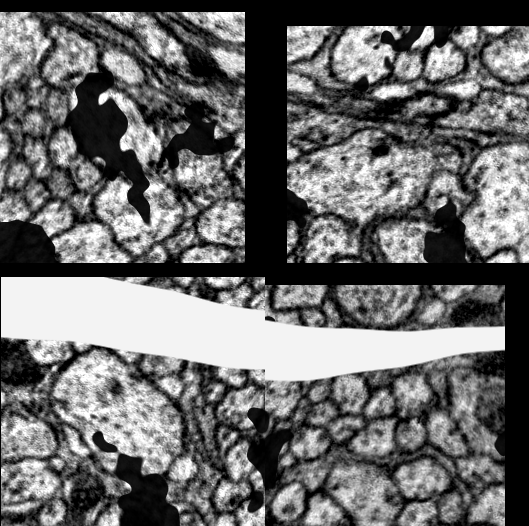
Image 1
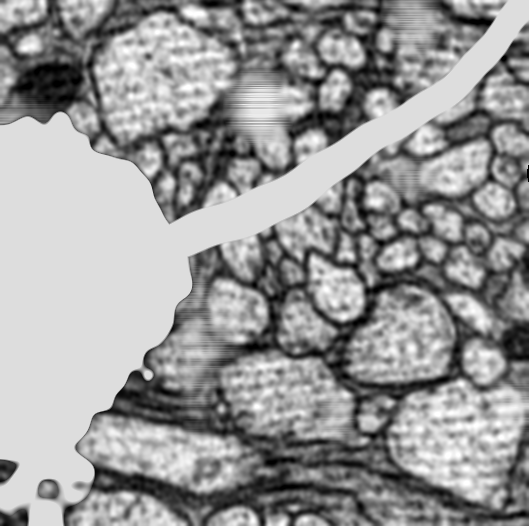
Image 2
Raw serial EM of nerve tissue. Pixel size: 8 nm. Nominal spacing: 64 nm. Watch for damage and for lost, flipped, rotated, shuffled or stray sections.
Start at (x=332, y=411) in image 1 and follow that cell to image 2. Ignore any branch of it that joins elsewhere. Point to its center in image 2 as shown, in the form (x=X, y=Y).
(x=380, y=228)

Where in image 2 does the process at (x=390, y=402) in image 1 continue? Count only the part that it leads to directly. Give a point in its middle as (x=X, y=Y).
(x=433, y=250)

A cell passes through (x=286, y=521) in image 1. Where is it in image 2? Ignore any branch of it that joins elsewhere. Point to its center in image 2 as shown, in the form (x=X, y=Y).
(x=379, y=104)

